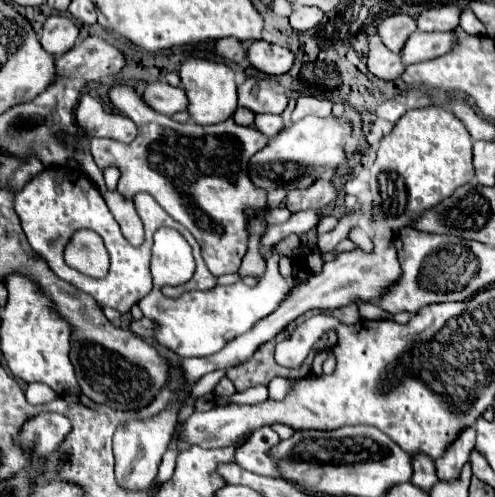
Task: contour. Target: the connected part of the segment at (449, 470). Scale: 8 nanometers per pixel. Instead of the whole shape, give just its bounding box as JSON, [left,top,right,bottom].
[435,428,475,480]

